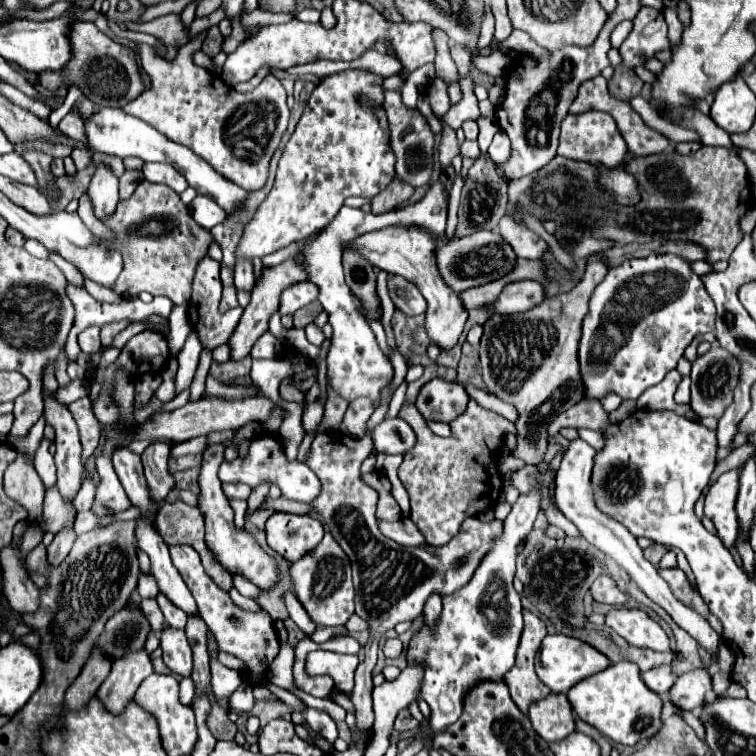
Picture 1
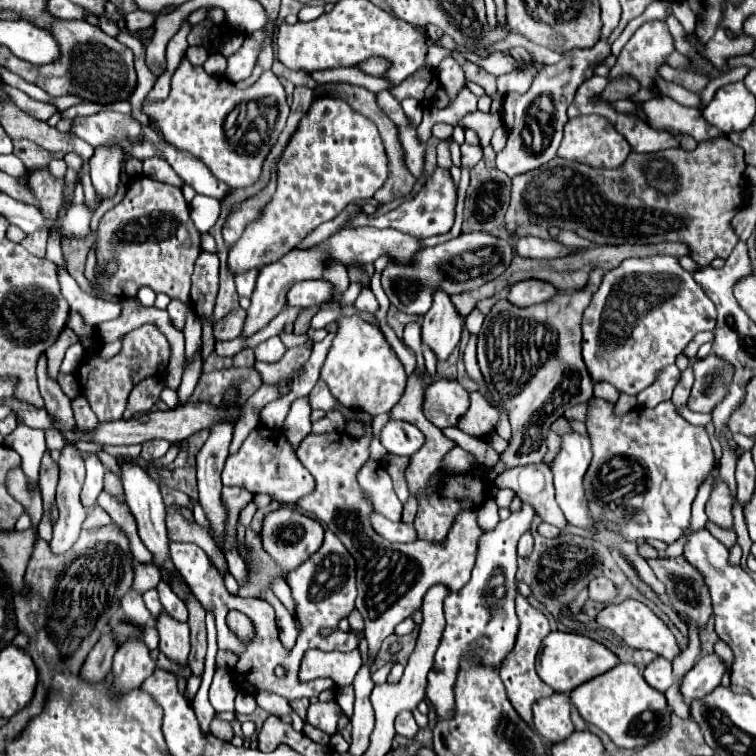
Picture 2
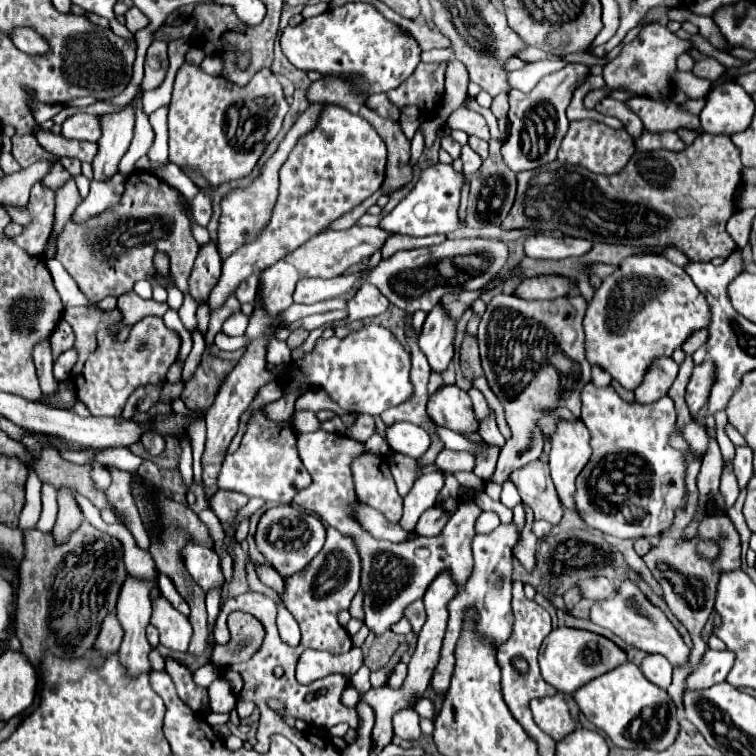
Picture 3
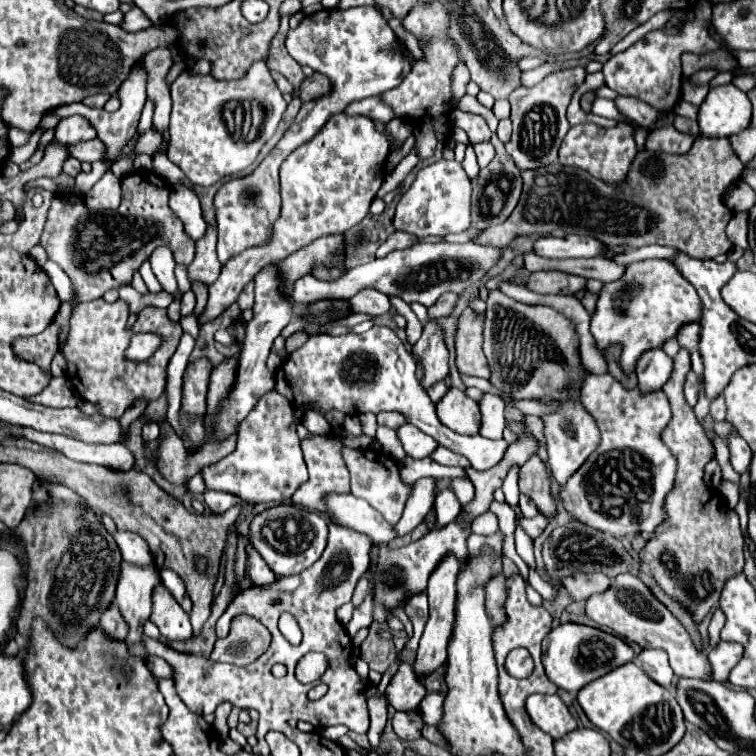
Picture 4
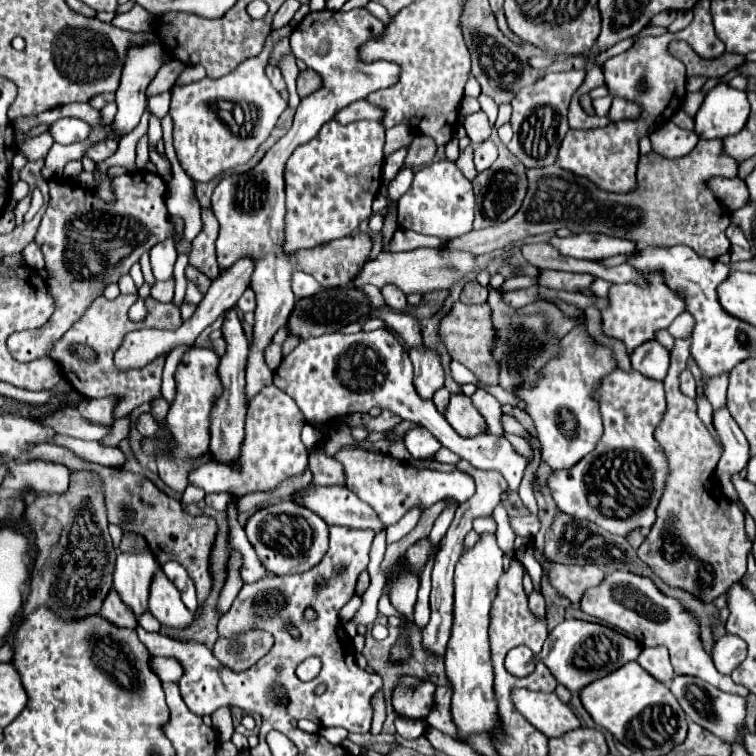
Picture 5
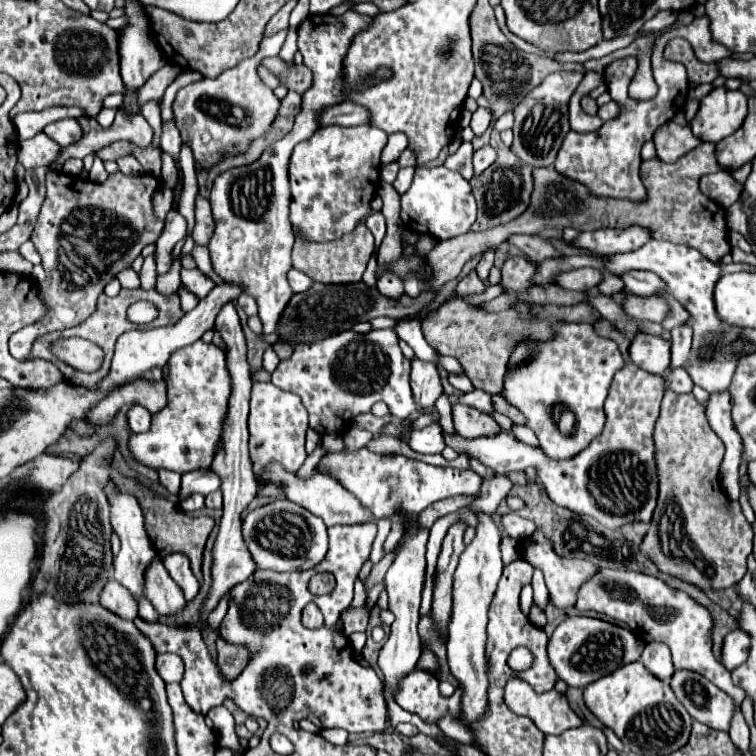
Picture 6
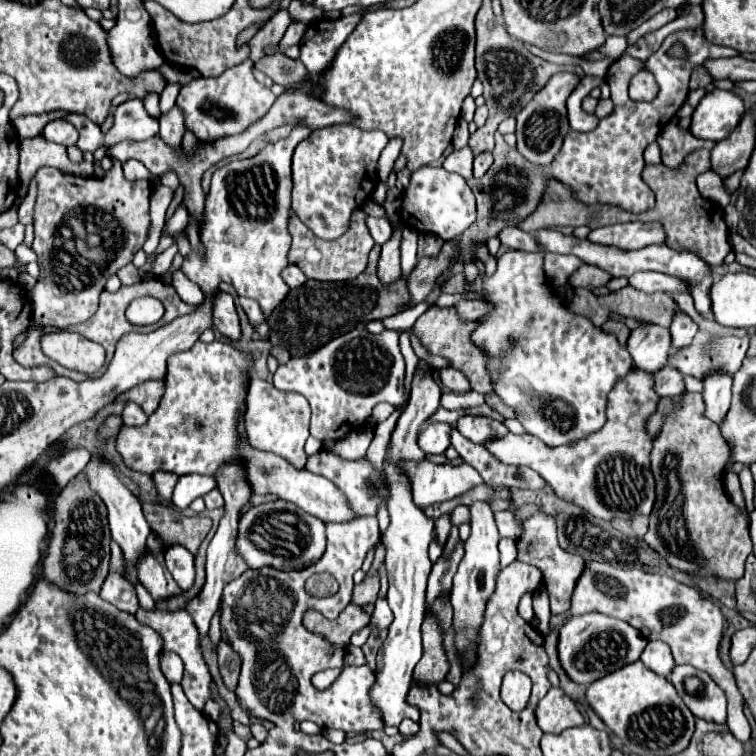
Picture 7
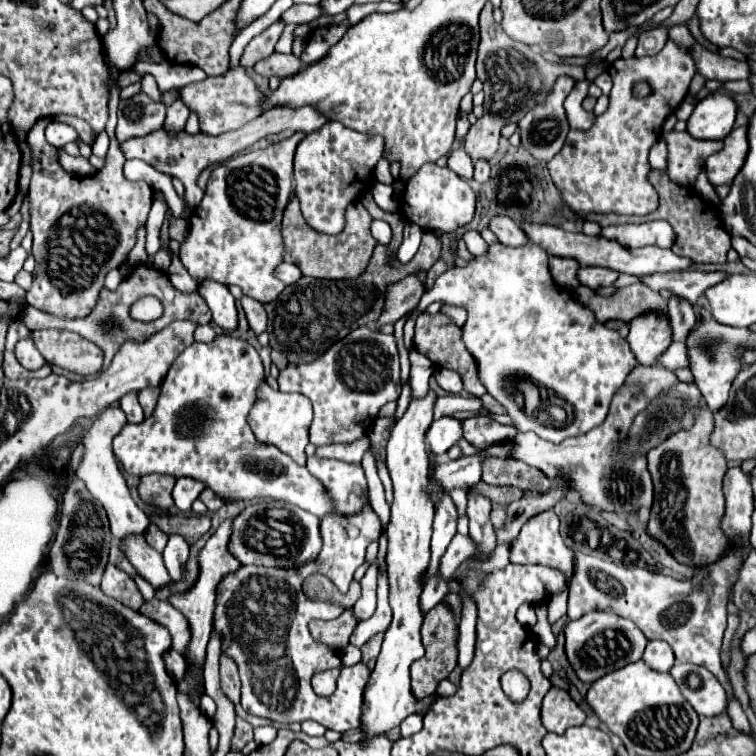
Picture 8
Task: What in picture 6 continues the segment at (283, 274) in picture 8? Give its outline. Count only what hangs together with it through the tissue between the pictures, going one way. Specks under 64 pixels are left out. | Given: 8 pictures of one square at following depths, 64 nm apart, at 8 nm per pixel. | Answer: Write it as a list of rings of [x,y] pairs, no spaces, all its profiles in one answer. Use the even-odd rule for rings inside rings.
[[[294,268],[288,272],[288,282],[290,282],[290,286],[292,286],[292,290],[294,290],[296,294],[306,292],[306,290],[312,286],[312,278],[306,276],[304,272],[294,270]]]

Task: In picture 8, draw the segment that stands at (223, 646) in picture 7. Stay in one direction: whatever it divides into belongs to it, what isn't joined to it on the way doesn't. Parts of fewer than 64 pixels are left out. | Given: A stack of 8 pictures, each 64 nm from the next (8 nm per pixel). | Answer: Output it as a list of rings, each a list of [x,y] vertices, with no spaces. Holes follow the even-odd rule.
[[[226,654],[220,656],[220,682],[222,682],[224,694],[226,694],[234,704],[238,704],[238,702],[240,702],[238,666],[236,666],[236,662],[232,662],[232,658],[226,656]]]

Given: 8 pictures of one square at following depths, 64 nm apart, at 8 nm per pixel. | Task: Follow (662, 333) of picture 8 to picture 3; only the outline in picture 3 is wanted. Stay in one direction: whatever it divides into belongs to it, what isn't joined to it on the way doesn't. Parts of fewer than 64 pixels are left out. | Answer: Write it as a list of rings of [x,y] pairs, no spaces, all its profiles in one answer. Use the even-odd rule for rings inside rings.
[[[656,360],[648,370],[648,376],[640,388],[636,388],[636,400],[640,404],[652,404],[668,394],[668,388],[678,376],[678,364],[674,360]]]

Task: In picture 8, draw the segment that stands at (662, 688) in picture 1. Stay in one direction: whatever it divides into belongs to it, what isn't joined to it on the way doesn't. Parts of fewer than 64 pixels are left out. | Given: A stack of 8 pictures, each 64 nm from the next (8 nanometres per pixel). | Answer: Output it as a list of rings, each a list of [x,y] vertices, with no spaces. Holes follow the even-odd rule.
[[[662,640],[648,642],[642,660],[656,672],[670,672],[670,668],[674,666],[672,648],[668,648],[668,644],[664,644]]]

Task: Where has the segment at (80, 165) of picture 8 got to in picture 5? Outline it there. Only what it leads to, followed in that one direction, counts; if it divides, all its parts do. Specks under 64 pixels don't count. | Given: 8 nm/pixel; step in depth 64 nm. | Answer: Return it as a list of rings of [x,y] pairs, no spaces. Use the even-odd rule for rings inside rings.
[[[48,132],[32,138],[32,140],[26,140],[20,144],[20,150],[28,156],[28,160],[38,160],[38,158],[44,158],[44,152],[48,150],[48,146],[52,144],[52,136]]]

